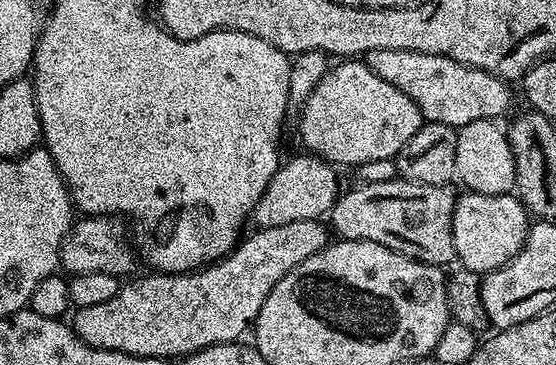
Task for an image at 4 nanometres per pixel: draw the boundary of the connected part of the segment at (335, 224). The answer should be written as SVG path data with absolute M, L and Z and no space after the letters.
M391 176L385 182L368 182L357 190L345 189L336 199L330 211L330 226L344 240L370 240L374 244L382 244L399 254L417 258L431 266L447 267L447 262L457 261L452 235L454 208L458 197L451 185L435 186L434 184L418 184L399 176Z

